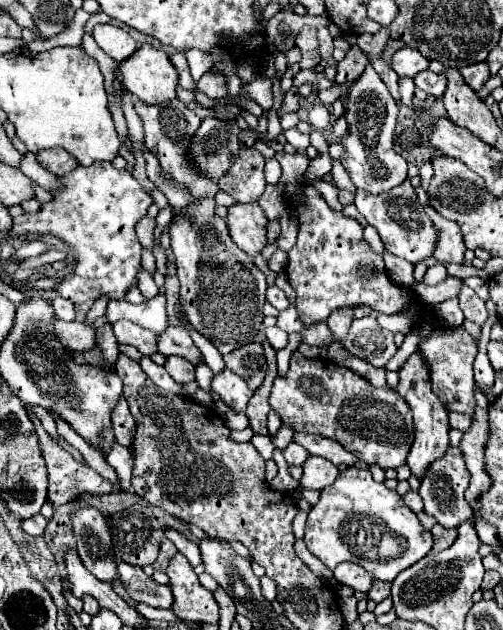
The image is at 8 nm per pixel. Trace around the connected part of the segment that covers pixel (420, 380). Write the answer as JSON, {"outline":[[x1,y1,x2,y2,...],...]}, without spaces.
{"outline":[[421,354,409,356,407,362,399,368,397,392,403,396,403,400,411,406,411,412,413,412,415,442,413,442,411,452,407,456,407,464,411,468,411,472,421,478,421,474,425,474,429,462,441,458,441,454,445,454,445,450,449,448,449,438,447,438,447,432,449,432,449,420,447,420,447,416,449,416,449,412,445,410,445,406,441,404,441,400,431,390,429,366,425,364,425,358]]}

